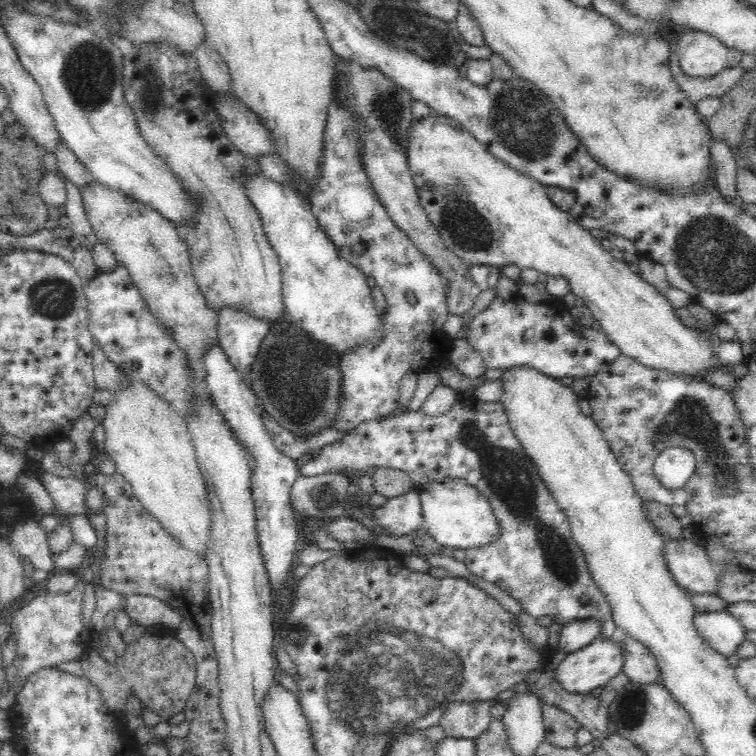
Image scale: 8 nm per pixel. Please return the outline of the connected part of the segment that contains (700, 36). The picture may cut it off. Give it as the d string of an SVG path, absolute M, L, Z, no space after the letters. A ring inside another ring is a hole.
M685 31L677 45L680 68L686 76L710 78L727 67L729 48L705 32Z

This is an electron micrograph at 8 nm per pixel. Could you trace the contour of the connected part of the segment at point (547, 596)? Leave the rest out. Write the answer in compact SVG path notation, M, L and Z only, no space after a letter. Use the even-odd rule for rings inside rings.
M470 396L458 398L445 413L439 415L426 415L422 409L402 409L381 419L366 421L347 431L341 439L322 446L314 459L298 468L298 473L304 476L342 472L351 475L370 473L374 467L390 467L408 473L415 490L450 477L466 480L469 486L474 486L488 499L500 527L499 535L492 543L465 550L464 564L468 570L496 584L520 604L522 611L534 618L551 616L555 623L561 625L593 618L599 622L600 637L612 640L620 634L613 621L611 606L594 582L583 550L571 534L565 512L548 491L536 465L510 428L507 414L499 402L482 402L476 396Z

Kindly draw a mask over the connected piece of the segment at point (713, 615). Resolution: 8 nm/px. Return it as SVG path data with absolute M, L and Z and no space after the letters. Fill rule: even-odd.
M725 609L714 612L696 611L693 623L704 642L725 657L735 654L738 645L745 640L745 628Z

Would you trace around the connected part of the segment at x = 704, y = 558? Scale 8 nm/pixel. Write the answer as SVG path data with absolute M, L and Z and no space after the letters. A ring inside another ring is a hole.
M664 538L663 555L678 586L692 593L716 593L717 571L705 547L685 538Z

